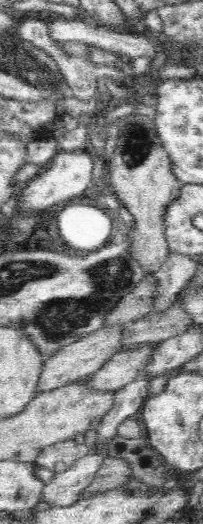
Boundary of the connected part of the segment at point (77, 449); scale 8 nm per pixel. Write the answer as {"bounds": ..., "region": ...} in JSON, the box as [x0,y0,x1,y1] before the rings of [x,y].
{"bounds":[34,438,92,474],"region":[[[73,438],[43,447],[34,462],[54,474],[60,474],[66,472],[77,459],[90,453],[92,449],[85,444],[76,444]]]}

